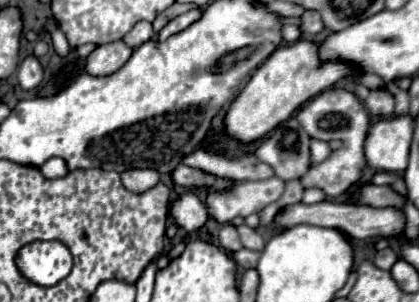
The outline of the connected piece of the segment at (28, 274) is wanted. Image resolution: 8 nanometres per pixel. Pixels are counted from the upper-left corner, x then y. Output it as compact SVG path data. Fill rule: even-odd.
M57 240L31 242L17 252L17 270L37 286L55 286L73 268L71 252Z

